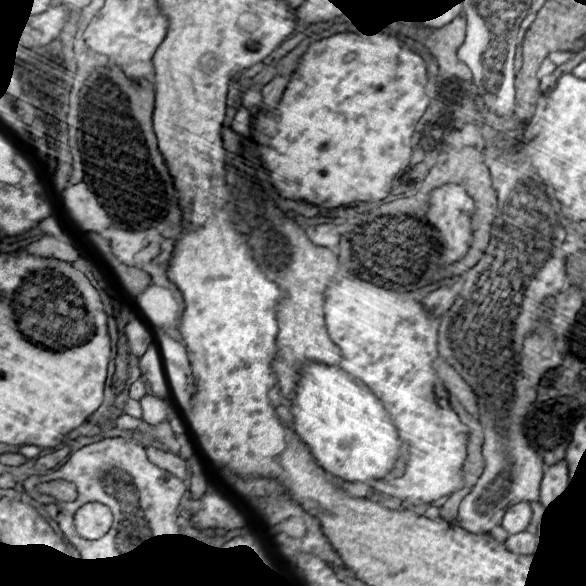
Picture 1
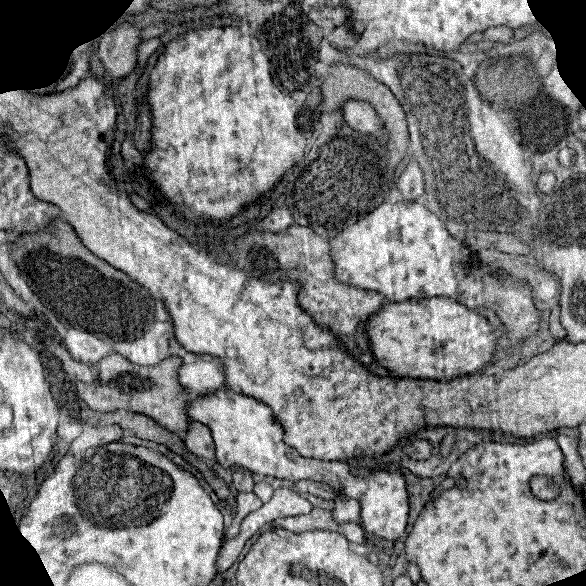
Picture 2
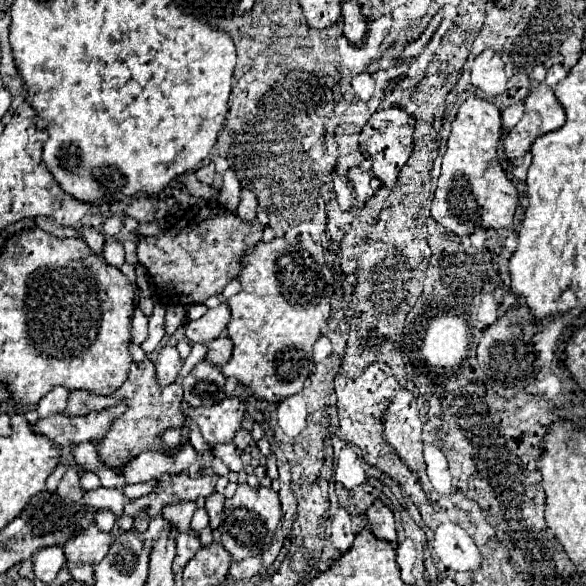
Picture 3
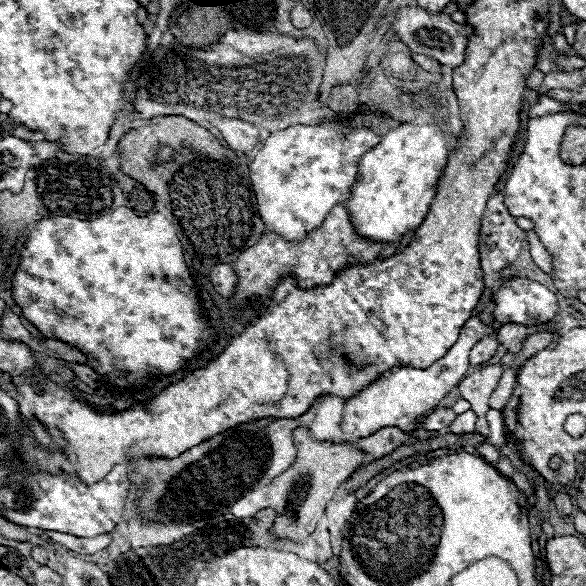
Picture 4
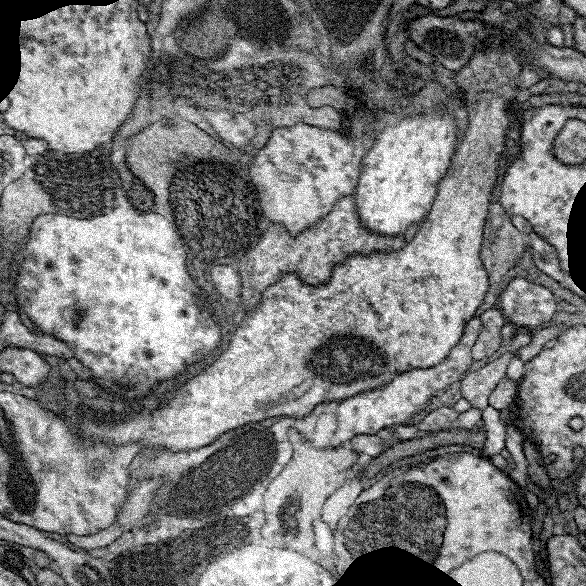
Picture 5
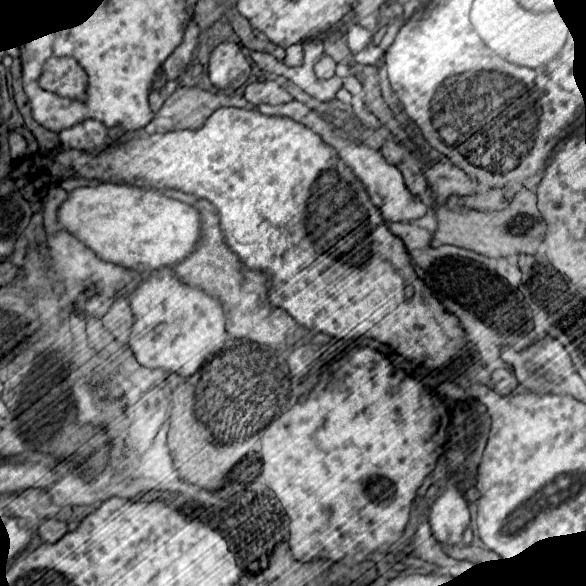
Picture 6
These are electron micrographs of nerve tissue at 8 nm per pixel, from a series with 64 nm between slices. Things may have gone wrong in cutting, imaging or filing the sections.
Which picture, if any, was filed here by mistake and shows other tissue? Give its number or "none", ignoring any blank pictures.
3

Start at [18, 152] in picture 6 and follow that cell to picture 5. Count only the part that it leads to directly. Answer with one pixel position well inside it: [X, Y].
[529, 78]

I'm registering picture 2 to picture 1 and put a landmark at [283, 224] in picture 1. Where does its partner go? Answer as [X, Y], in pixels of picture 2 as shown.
[242, 236]

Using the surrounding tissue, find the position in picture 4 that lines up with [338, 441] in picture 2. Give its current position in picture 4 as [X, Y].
[446, 315]

